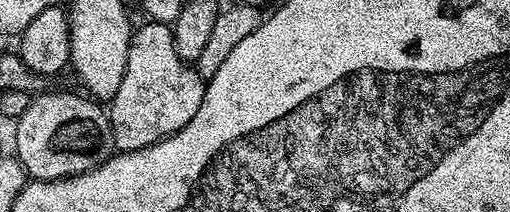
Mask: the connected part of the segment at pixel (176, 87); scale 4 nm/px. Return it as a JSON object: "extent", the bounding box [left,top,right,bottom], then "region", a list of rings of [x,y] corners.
{"extent":[108,21,207,152],"region":[[[151,21],[144,23],[139,31],[137,28],[131,34],[128,65],[124,65],[124,81],[120,81],[120,89],[116,89],[116,97],[108,103],[112,137],[119,152],[144,149],[184,129],[184,125],[188,125],[188,121],[196,117],[196,109],[200,109],[206,92],[207,80],[199,75],[191,64],[184,62],[180,53],[176,51],[173,30],[164,23]]]}

